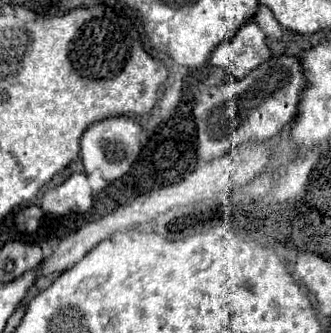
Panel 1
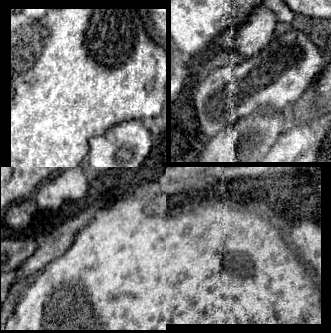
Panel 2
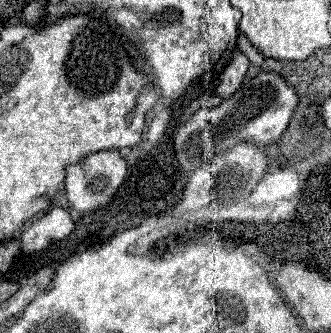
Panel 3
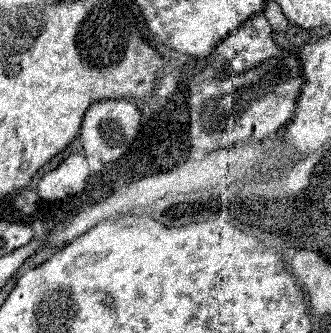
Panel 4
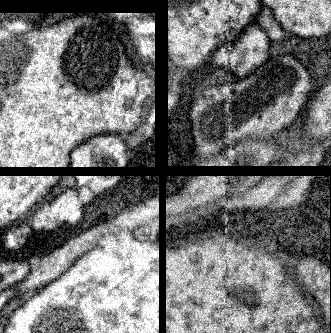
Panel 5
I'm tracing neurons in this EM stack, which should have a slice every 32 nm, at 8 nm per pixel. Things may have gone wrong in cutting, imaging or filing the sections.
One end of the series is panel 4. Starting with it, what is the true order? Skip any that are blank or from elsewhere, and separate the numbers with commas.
4, 1, 5, 2, 3

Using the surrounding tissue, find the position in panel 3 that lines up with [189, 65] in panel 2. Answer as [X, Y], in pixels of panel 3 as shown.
[170, 107]

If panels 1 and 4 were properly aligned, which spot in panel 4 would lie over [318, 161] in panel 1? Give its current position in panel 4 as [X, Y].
[321, 158]

